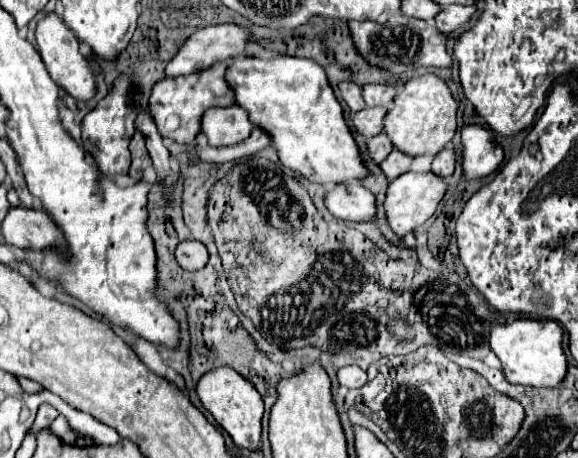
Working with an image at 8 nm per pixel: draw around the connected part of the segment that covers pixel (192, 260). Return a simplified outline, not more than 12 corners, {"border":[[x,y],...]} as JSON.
{"border":[[201,241],[177,245],[175,259],[185,271],[201,271],[209,251]]}

